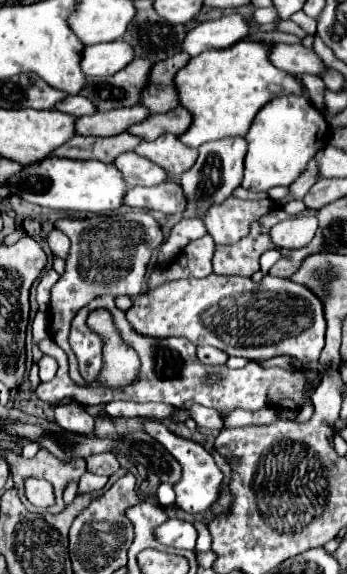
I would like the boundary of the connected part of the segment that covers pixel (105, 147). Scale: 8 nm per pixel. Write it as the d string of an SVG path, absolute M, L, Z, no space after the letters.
M128 132L110 138L94 138L94 136L74 136L66 144L58 146L52 156L74 158L74 160L102 160L114 162L122 152L134 150L142 140Z

